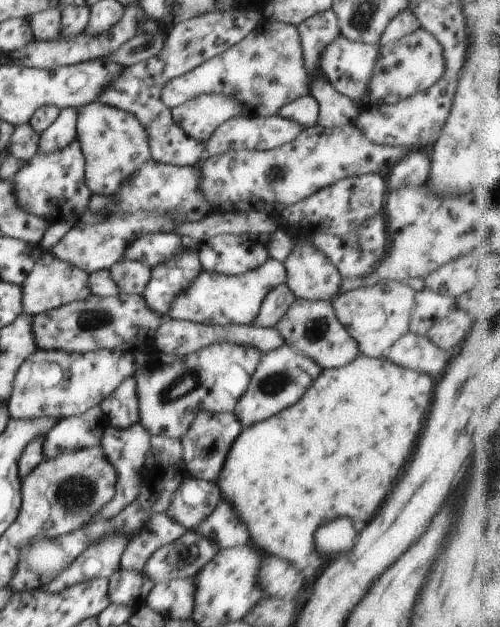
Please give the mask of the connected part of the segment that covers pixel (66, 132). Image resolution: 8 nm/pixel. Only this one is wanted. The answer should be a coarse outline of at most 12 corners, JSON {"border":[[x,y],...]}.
{"border":[[65,107],[39,137],[39,154],[75,141],[79,108]]}

